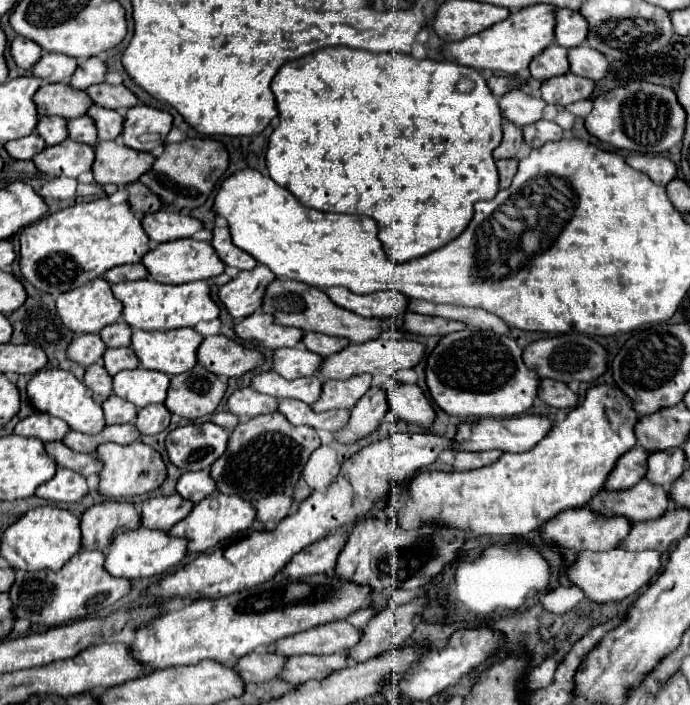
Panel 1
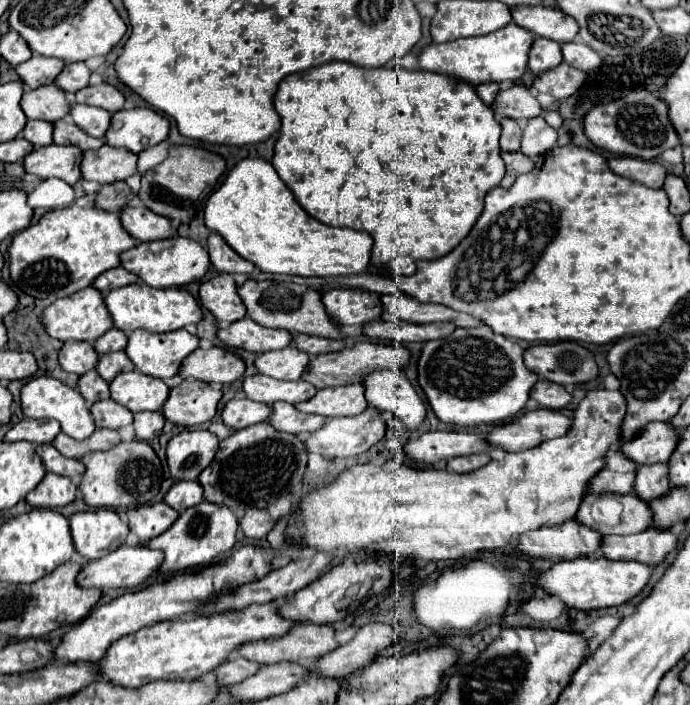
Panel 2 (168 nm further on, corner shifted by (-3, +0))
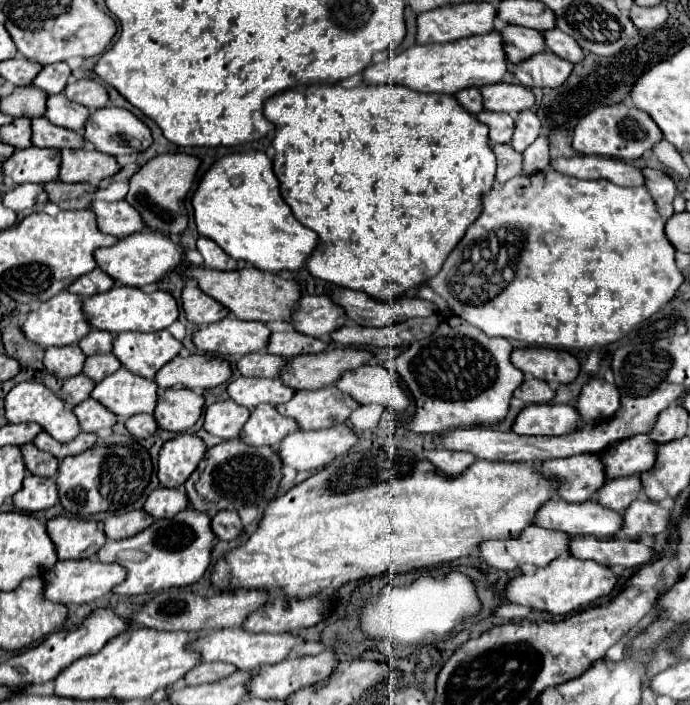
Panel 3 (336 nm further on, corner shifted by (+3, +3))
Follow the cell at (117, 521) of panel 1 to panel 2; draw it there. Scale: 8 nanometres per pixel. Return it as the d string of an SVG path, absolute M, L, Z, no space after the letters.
M93 509L71 515L69 519L75 549L85 559L99 559L115 551L129 533L127 523L121 521L113 509Z

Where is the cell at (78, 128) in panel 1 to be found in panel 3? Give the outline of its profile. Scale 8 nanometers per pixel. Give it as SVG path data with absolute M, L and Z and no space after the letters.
M43 116L31 120L31 130L33 130L31 142L37 148L55 148L55 150L83 148L83 136L81 134L67 130L67 128L57 128L49 120L45 120Z

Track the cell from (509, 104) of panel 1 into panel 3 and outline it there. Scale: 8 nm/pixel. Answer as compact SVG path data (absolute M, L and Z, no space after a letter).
M489 84L481 88L483 108L491 112L507 112L519 114L521 110L529 110L535 104L535 96L529 88L521 84Z

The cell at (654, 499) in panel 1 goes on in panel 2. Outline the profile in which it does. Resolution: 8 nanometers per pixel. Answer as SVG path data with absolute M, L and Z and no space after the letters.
M635 493L585 495L575 519L603 535L629 535L651 527L651 507Z

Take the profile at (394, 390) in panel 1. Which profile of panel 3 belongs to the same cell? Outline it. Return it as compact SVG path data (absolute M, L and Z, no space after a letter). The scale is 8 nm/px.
M365 364L365 366L359 366L357 370L347 370L335 386L345 390L345 394L349 394L359 404L381 404L381 406L385 406L389 410L397 410L397 412L403 412L409 406L407 394L401 390L401 386L391 376L391 372L379 364Z

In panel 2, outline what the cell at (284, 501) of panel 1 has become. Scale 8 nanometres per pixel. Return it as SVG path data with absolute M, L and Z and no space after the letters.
M249 507L245 517L241 517L239 521L243 533L251 539L263 539L275 525L275 519L269 515L267 509L259 509L259 507Z

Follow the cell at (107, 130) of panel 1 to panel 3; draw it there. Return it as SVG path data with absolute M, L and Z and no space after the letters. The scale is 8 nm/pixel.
M57 94L57 96L47 98L45 118L55 126L63 126L81 134L85 120L89 118L89 110L81 104L69 102L63 94Z

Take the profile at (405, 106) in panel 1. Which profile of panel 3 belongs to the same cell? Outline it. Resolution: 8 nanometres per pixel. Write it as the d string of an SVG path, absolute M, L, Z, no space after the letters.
M313 84L313 86L299 86L295 90L287 90L281 94L275 94L265 102L263 110L265 118L275 124L275 158L273 168L275 176L279 180L279 190L283 200L293 210L293 216L319 236L319 244L313 254L305 262L305 270L321 280L327 280L331 284L351 288L365 292L373 300L389 302L395 298L401 298L407 290L421 286L429 278L433 278L449 252L455 248L455 244L465 236L467 228L479 218L483 212L483 196L493 188L495 182L495 154L487 140L487 126L477 122L473 114L463 110L459 102L455 102L453 96L447 94L421 94L415 90L409 90L405 86L357 86L351 90L345 90L341 86L327 86L327 84Z

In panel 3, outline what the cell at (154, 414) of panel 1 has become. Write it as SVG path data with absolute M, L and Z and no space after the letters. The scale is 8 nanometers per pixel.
M137 414L137 416L131 416L127 422L125 422L129 434L133 438L149 438L155 434L157 430L157 422L151 414Z

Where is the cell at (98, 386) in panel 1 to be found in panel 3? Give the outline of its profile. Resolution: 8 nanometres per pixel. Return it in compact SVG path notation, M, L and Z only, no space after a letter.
M77 374L77 376L67 378L67 380L63 382L63 388L61 388L59 396L61 396L61 400L65 400L67 404L77 406L79 402L83 402L83 400L89 398L89 394L91 394L93 388L95 388L95 382L93 382L91 378L87 378L85 374Z

